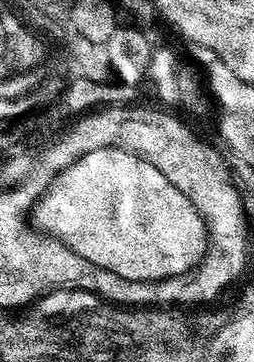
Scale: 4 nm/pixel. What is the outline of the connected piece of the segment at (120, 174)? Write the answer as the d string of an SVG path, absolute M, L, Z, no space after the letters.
M100 147L79 157L70 167L64 167L62 171L58 171L46 186L44 195L34 202L31 219L36 230L53 236L75 253L79 253L79 257L86 264L94 263L94 268L119 273L119 277L131 277L131 281L153 281L172 275L186 275L201 262L201 258L205 255L205 248L209 246L209 233L205 229L205 218L197 212L197 206L186 195L179 193L179 189L175 189L175 185L171 185L171 181L167 181L167 177L163 177L163 173L159 169L155 169L155 165L118 147Z

